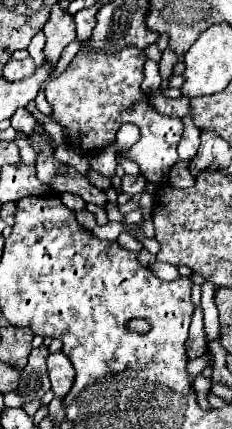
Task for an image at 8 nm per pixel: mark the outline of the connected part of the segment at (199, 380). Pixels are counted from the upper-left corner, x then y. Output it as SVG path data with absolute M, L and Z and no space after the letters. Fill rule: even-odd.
M201 373L195 378L193 382L193 388L197 393L197 399L199 405L203 407L203 409L212 409L211 405L207 400L207 393L211 390L212 380L208 380Z

